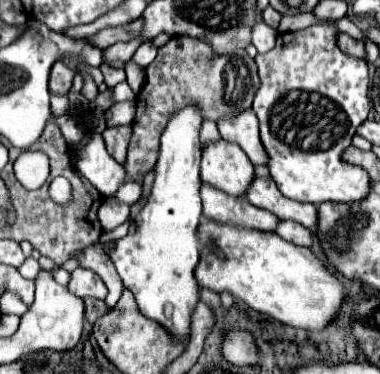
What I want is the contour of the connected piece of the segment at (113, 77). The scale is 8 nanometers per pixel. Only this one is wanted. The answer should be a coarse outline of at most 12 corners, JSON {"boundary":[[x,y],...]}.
{"boundary":[[101,65],[107,87],[125,81],[123,69]]}

